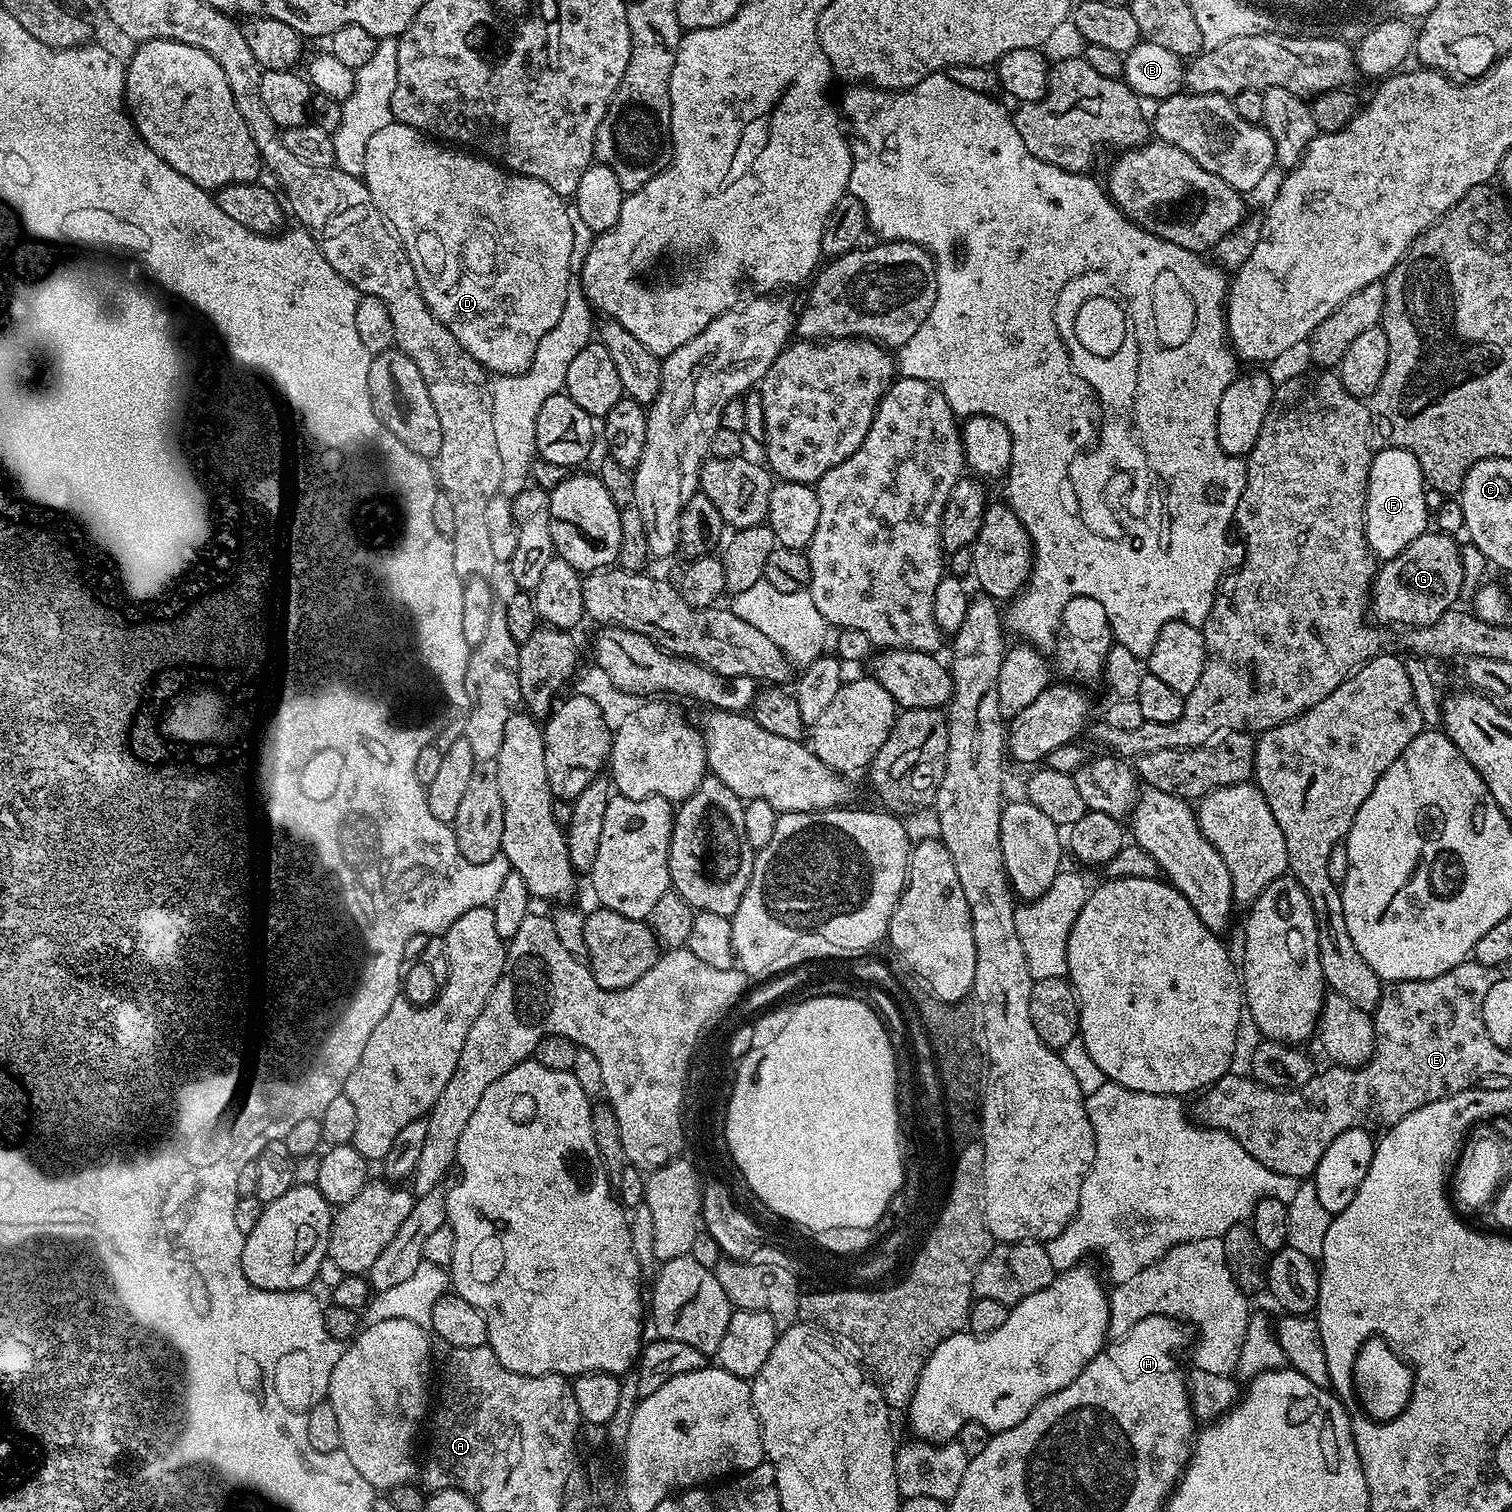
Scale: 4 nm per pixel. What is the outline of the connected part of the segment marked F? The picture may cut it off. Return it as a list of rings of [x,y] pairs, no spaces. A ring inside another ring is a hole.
[[[1381,447],[1373,455],[1368,479],[1368,501],[1364,511],[1364,529],[1372,553],[1381,561],[1392,560],[1430,528],[1430,511],[1426,506],[1426,485],[1424,475],[1418,466],[1418,458],[1401,448]]]

